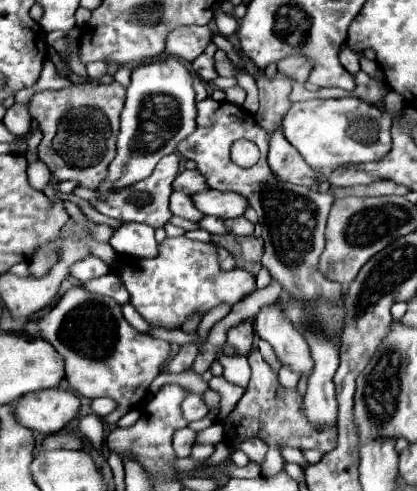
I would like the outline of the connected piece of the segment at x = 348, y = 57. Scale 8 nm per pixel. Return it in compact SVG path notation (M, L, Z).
M342 49L340 51L340 63L346 67L346 69L360 69L360 63L358 63L358 57L352 49Z

